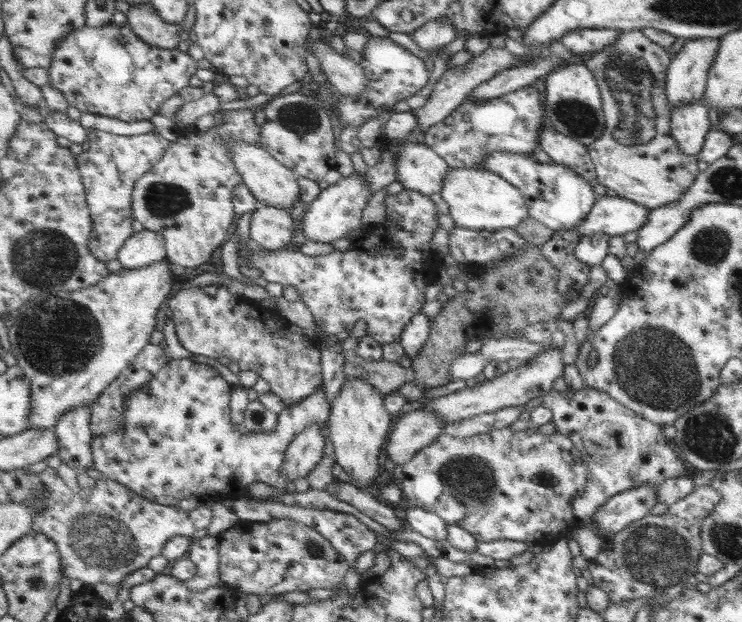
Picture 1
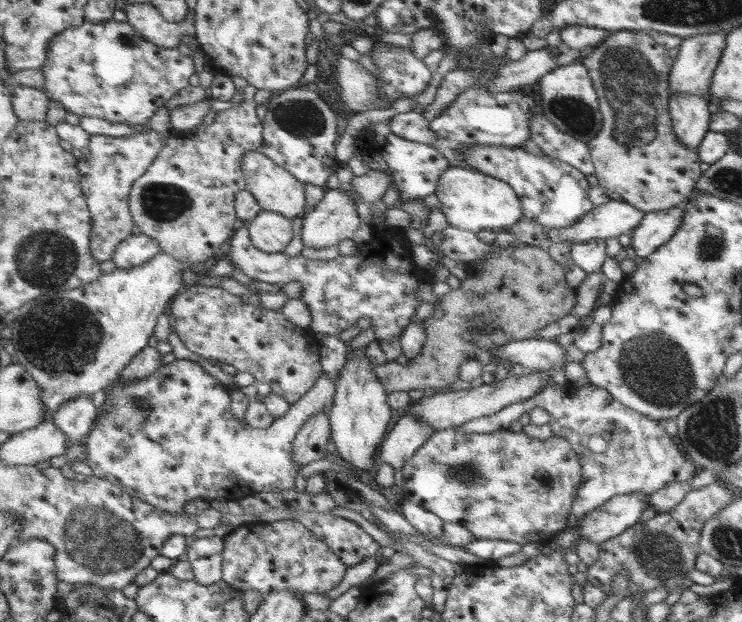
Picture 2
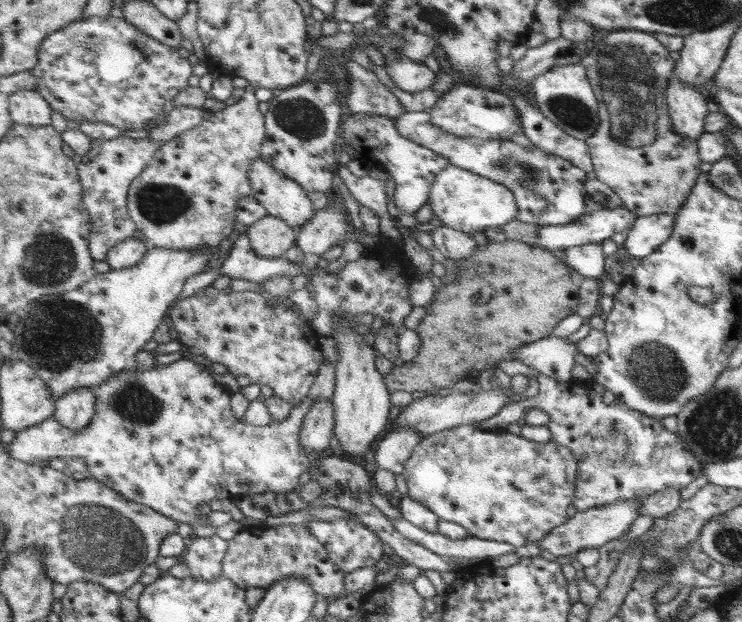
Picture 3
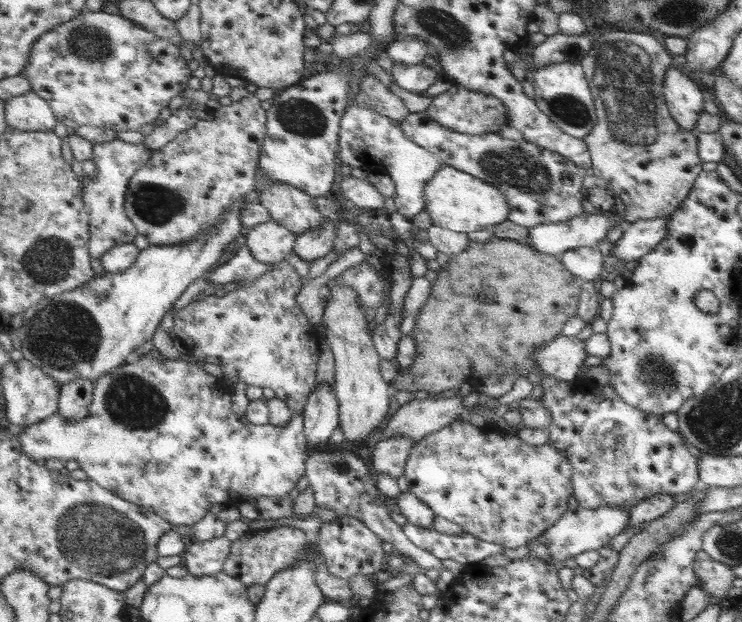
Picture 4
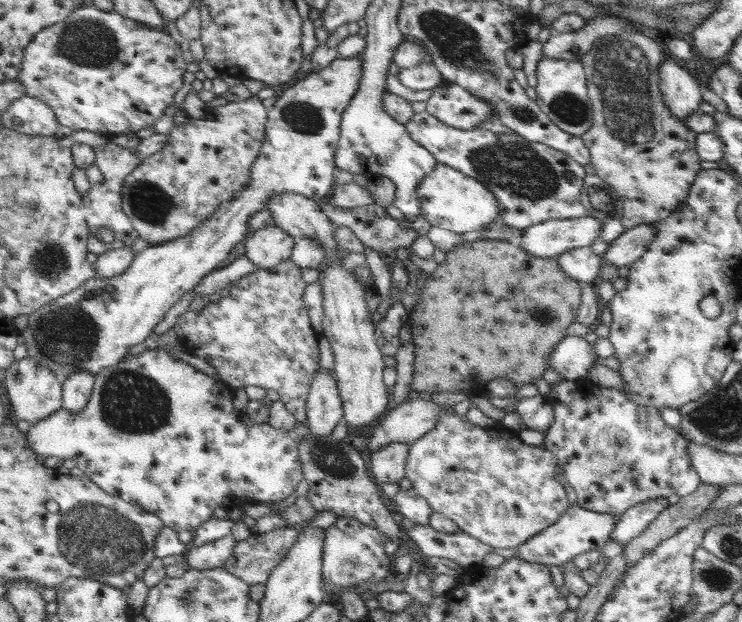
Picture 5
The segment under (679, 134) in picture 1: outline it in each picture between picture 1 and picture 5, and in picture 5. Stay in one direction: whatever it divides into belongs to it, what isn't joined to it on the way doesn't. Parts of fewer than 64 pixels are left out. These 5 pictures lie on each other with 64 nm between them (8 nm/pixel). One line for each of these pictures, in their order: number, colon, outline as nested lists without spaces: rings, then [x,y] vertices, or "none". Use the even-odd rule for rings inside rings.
2: [[[671,96],[669,114],[671,114],[671,134],[689,150],[697,152],[703,136],[709,132],[709,112],[707,98],[697,96]]]
3: [[[671,78],[665,100],[669,106],[673,132],[689,142],[697,142],[699,136],[703,134],[705,116],[709,114],[705,102],[707,96],[699,94],[697,90],[685,88],[677,78]]]
4: [[[677,68],[667,70],[663,80],[663,96],[667,110],[679,130],[689,134],[697,132],[697,120],[705,112],[703,110],[705,94],[707,92],[697,82],[693,82],[685,74],[679,74]]]
5: [[[667,56],[667,60],[659,66],[659,92],[663,104],[671,110],[677,122],[683,124],[687,118],[691,118],[691,114],[699,112],[699,106],[703,102],[699,80],[691,78],[671,56]]]

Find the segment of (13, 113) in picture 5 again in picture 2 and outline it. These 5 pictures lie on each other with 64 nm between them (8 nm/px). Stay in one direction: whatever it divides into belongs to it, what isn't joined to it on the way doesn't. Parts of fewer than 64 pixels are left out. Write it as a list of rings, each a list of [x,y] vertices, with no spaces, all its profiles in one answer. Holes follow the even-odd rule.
[[[17,84],[15,86],[15,112],[21,120],[43,122],[49,108],[49,94],[35,86]]]

